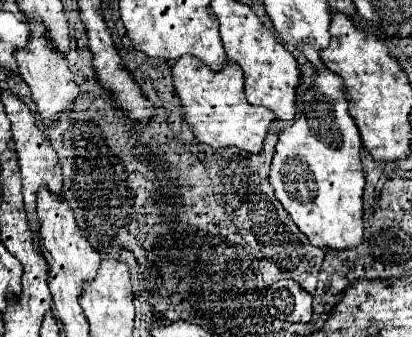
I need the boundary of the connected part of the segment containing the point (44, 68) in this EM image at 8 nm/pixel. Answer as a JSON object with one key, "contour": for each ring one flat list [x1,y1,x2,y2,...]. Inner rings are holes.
{"contour":[[30,21,30,39,24,49,16,51,16,63,18,63,22,79,28,83,28,87,32,91,32,101,38,109,38,117,40,117,42,125,46,125,46,127,54,125,62,115,66,115,66,111,70,111,80,89,74,83,74,75,70,73,66,59,62,55,58,55,58,51,52,51,52,45,48,45,42,23]]}

